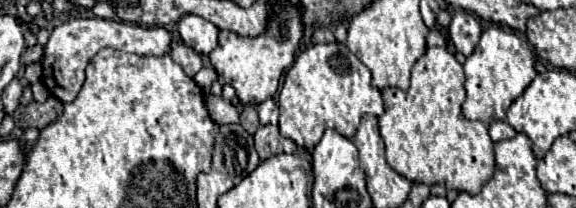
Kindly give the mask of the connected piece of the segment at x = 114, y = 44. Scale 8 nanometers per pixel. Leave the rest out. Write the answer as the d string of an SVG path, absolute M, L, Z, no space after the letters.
M75 18L57 26L45 46L43 54L43 84L61 102L73 102L85 82L85 66L103 48L115 48L139 56L163 56L169 54L173 44L173 34L165 28L145 28L139 24L105 20L105 18Z

